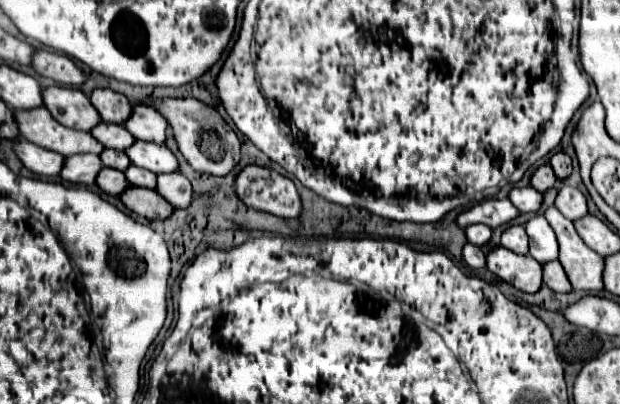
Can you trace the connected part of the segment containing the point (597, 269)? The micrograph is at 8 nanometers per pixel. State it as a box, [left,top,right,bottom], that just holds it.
[544,205,604,293]

